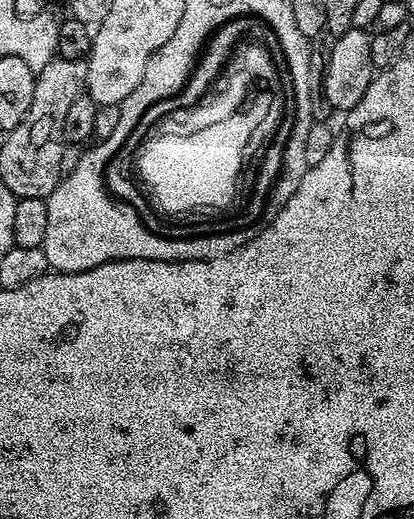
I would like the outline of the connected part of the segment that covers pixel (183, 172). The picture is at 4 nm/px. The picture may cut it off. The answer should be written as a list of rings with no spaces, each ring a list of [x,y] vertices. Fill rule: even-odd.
[[[289,68],[267,72],[267,80],[273,88],[273,98],[258,98],[255,94],[249,108],[223,124],[211,128],[197,126],[193,132],[179,134],[181,122],[173,116],[161,126],[155,126],[149,136],[149,152],[143,160],[143,172],[153,184],[151,192],[133,190],[123,192],[123,196],[111,196],[109,180],[100,180],[108,202],[130,209],[143,230],[165,242],[230,237],[252,229],[263,210],[265,214],[268,209],[271,188],[283,169],[285,140],[297,122],[295,89]],[[243,133],[251,137],[248,142]]]

